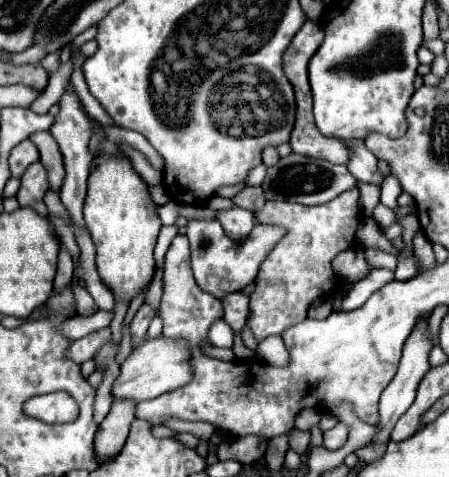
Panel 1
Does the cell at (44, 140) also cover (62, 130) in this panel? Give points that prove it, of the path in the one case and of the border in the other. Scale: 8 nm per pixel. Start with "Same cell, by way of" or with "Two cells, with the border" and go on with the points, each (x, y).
Two cells, with the border (50, 131), (51, 135), (53, 135), (53, 137), (55, 138), (55, 141), (57, 141), (59, 151), (63, 156), (64, 179), (59, 191)

